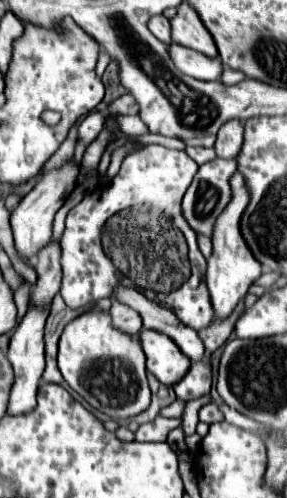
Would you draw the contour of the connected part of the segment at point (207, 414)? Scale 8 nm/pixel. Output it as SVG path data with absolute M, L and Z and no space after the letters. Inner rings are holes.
M214 402L206 404L200 408L200 420L206 422L206 424L212 424L212 422L220 422L222 420L222 412L218 410L218 406Z

